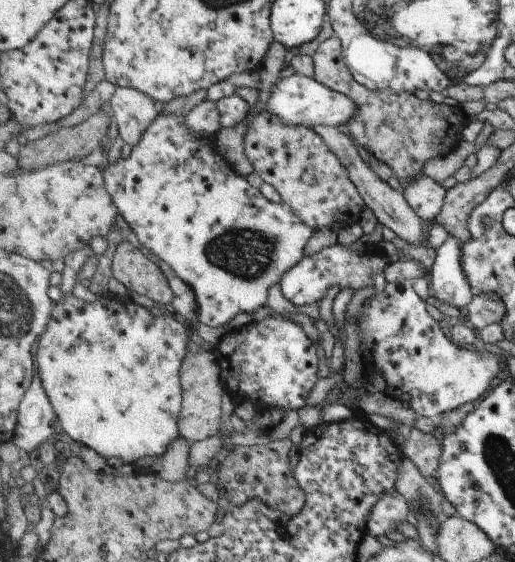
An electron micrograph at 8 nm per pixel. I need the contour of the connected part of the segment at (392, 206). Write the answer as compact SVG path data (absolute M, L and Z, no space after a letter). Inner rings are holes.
M316 124L310 128L318 132L328 147L334 152L334 155L341 159L341 162L349 171L350 179L357 184L358 191L361 192L361 196L365 199L368 207L372 209L378 221L390 228L406 243L426 245L429 225L412 209L412 206L406 199L405 192L394 189L372 169L370 163L367 163L360 157L358 149L356 149L356 141L350 135L342 133L337 126Z

